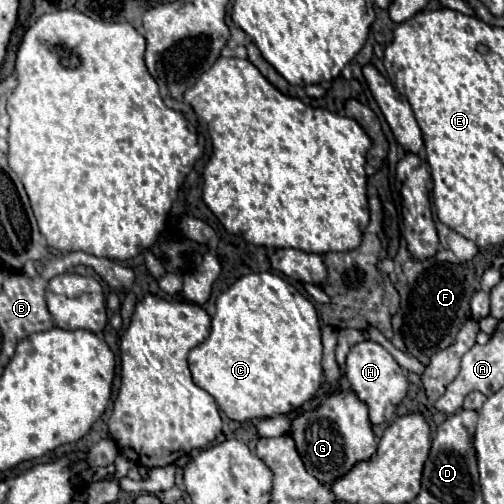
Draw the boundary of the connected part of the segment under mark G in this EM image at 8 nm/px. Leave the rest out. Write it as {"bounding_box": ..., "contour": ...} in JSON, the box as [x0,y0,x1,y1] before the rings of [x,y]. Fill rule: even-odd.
{"bounding_box":[290,388,376,482],"contour":[[[338,388],[316,408],[304,410],[290,424],[290,436],[296,442],[296,450],[306,466],[306,470],[320,482],[344,476],[356,462],[368,460],[376,452],[376,436],[368,418],[368,406],[358,398],[354,390]]]}

